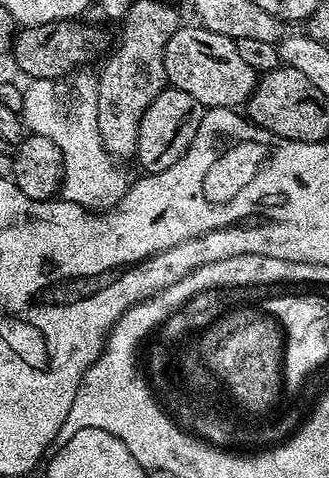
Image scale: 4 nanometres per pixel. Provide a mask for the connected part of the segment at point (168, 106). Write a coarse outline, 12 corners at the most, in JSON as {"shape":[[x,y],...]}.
{"shape":[[164,87],[138,126],[135,163],[145,173],[186,154],[205,107]]}

